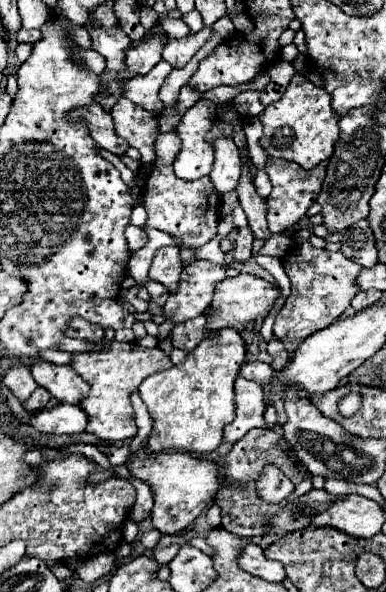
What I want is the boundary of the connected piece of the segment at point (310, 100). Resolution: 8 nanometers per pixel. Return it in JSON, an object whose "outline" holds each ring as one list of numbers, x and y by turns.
{"outline":[[301,73,293,75,283,97,265,107,259,115,263,123,261,147,267,157,279,157,285,161,295,161,303,169,313,169,315,165,327,161,333,155,333,145,339,137,339,115,331,107,331,97,323,87,315,87]]}

